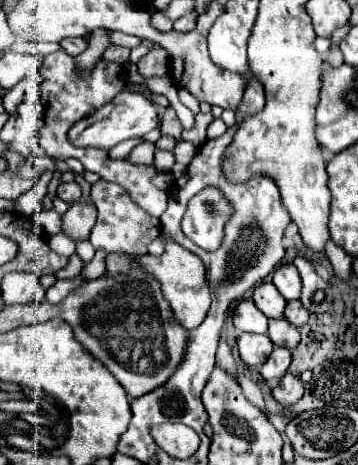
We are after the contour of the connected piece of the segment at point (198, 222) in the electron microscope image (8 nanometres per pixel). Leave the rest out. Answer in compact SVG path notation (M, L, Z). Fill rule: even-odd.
M209 185L207 189L201 189L195 197L191 197L187 213L181 221L181 229L201 249L215 251L219 243L223 243L223 229L231 219L233 211L235 209L231 209L231 203L223 197L223 193ZM207 201L215 205L217 213L211 215L207 211Z

